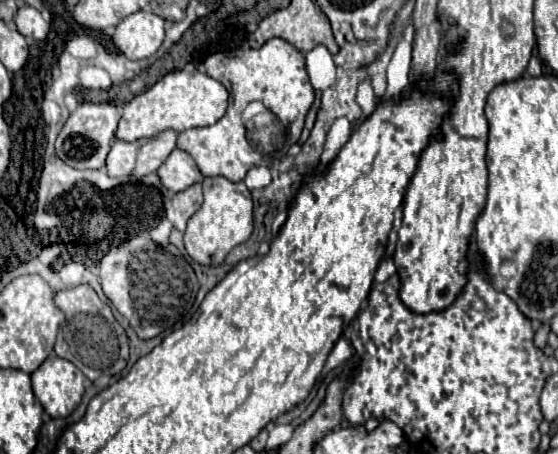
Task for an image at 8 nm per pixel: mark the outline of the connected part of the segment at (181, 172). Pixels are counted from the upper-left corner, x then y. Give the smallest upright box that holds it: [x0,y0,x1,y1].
[157,149,203,193]

